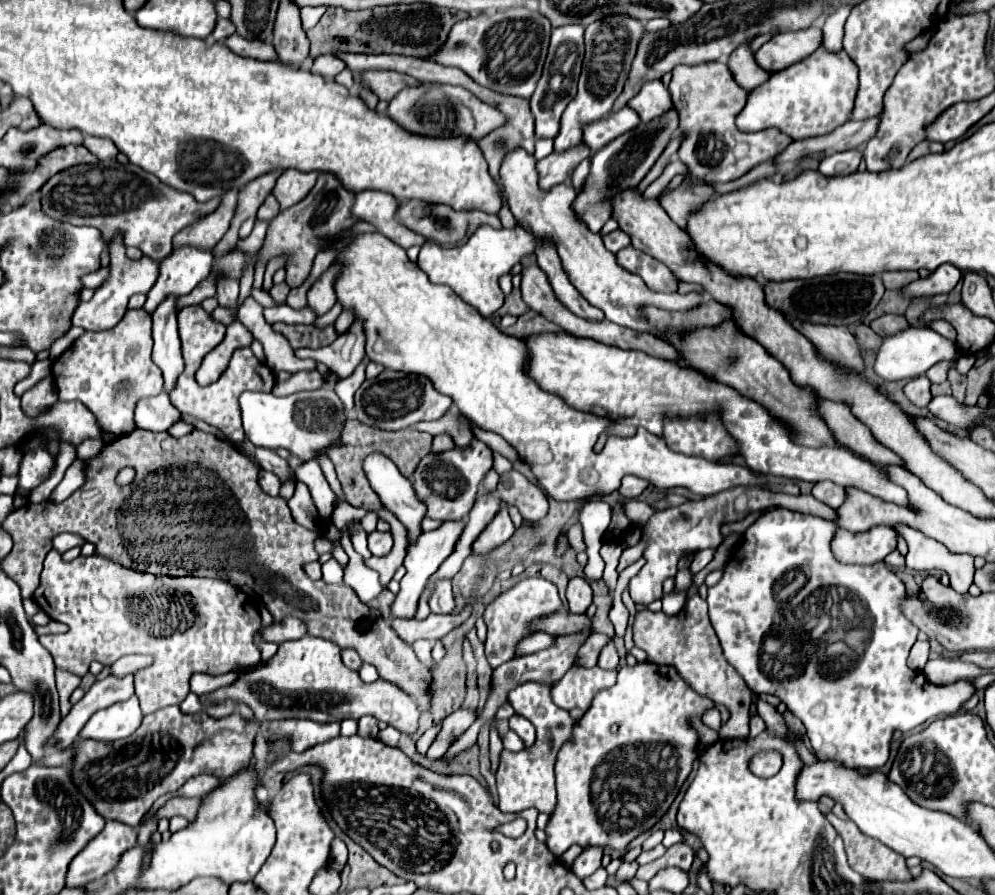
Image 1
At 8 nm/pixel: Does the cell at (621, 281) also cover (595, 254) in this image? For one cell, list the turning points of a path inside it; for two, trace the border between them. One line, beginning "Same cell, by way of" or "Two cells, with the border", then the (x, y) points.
Same cell, by way of (608, 266)

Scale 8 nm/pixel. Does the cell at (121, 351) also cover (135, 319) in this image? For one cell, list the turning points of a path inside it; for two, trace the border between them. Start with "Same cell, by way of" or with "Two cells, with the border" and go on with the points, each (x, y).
Same cell, by way of (132, 335)

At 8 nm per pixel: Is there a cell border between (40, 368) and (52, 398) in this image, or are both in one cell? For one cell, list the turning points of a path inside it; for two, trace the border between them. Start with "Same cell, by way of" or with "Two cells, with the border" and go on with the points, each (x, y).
Two cells, with the border (21, 397), (24, 392), (27, 392), (42, 378), (51, 375)

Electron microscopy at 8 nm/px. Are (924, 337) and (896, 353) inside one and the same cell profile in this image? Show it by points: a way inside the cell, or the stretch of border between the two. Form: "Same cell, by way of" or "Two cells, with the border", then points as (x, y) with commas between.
Same cell, by way of (913, 350)

